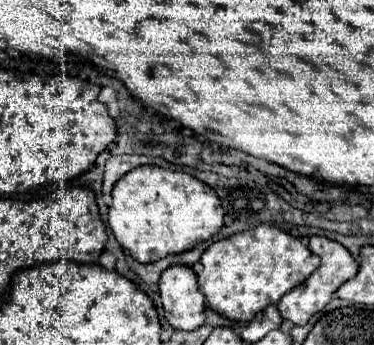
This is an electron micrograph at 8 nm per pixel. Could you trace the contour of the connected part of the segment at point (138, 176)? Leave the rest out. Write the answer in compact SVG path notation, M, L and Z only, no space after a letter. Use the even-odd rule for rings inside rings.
M144 165L128 171L112 189L112 205L108 211L108 225L116 235L116 241L140 263L158 261L170 253L182 253L198 247L200 243L210 241L224 225L224 211L220 207L218 195L212 187L200 179L182 173L170 171L156 165Z

